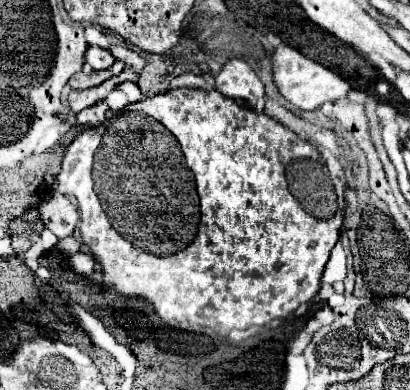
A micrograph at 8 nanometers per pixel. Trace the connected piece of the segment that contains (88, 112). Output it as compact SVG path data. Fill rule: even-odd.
M98 102L92 108L86 108L86 110L78 112L76 118L78 118L80 124L102 124L106 120L106 110L108 110L108 104Z

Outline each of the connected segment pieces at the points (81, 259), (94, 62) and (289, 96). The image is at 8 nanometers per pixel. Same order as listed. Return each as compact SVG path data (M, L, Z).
M78 252L74 256L70 256L70 264L72 268L82 274L82 276L90 276L94 272L94 258L90 254L84 254L84 252Z
M88 46L88 50L86 50L86 62L94 70L106 70L106 68L110 68L114 64L114 56L108 50L100 48L100 46Z
M280 44L276 48L272 56L272 68L274 68L274 82L280 94L300 110L318 110L322 104L346 98L350 92L350 84L344 78L340 78L338 74L328 74L326 66L306 58L288 44Z

